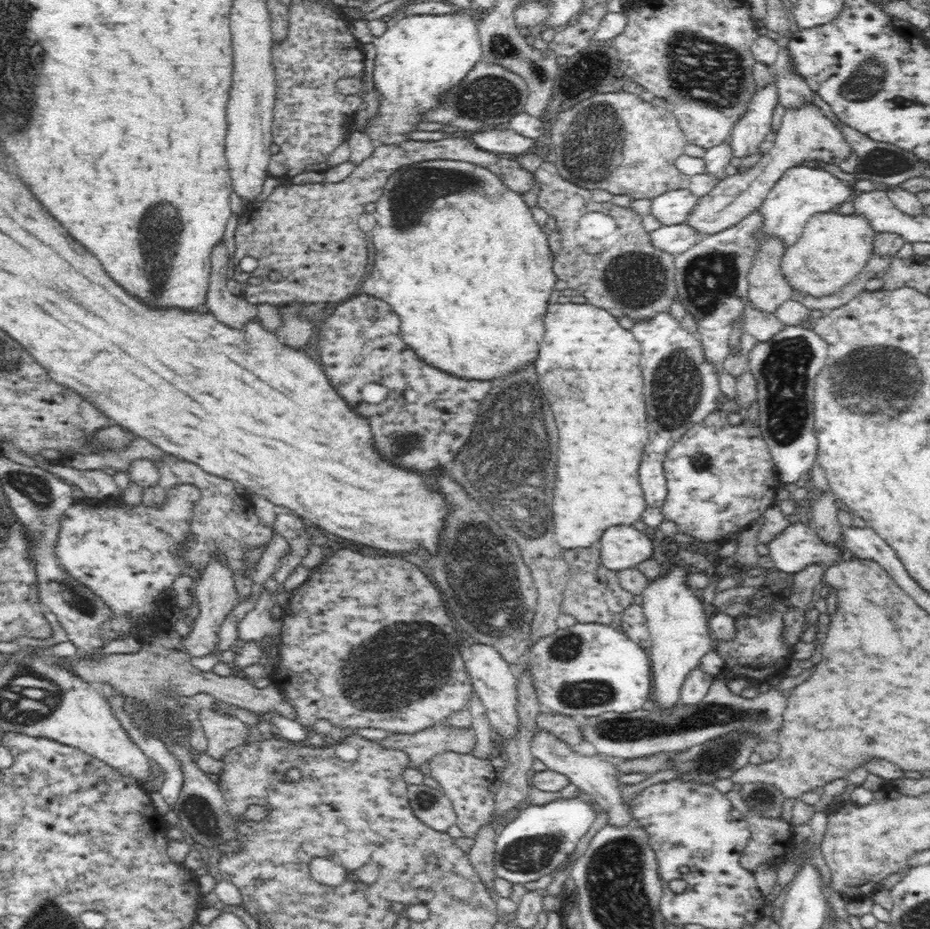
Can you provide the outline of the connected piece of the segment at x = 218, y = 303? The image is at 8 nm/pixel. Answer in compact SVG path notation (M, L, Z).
M220 240L211 254L211 276L209 290L205 297L206 306L218 322L232 328L244 328L257 317L256 305L250 304L244 296L228 292L227 274L229 255L223 240Z

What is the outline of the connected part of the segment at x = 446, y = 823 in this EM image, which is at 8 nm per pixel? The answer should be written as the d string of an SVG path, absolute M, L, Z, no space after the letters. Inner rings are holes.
M424 784L409 785L408 803L416 818L433 830L447 832L456 825L457 814L452 802L440 789Z

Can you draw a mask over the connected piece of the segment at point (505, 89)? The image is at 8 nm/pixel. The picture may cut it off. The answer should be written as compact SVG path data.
M479 60L460 84L452 86L438 98L438 106L432 106L422 115L426 121L442 122L452 129L457 126L464 132L494 129L516 114L524 113L528 97L528 87L521 76L504 66Z

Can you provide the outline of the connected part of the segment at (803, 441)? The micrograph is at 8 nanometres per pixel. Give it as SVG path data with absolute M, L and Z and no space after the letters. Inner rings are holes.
M785 326L770 341L759 342L750 352L749 369L757 382L759 430L767 442L781 484L805 480L816 465L815 384L827 357L826 342L807 326Z

